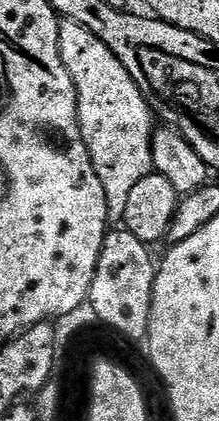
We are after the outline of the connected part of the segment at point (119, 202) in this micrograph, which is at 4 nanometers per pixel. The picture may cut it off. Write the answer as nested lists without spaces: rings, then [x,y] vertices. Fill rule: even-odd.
[[[61,20],[59,49],[63,64],[76,86],[80,128],[94,173],[98,173],[98,181],[102,181],[102,189],[106,189],[108,218],[112,221],[123,220],[130,189],[154,171],[154,112],[130,73],[126,73],[126,67],[118,61],[117,55],[110,52],[109,47],[89,30],[72,20]]]

